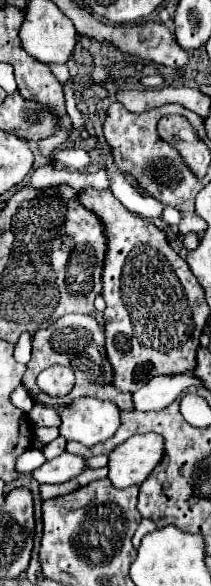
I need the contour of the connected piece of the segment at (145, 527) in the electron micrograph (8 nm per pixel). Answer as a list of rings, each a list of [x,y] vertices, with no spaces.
[[[143,518],[137,528],[132,539],[133,546],[138,549],[141,544],[142,538],[157,528],[156,524],[151,519]]]

